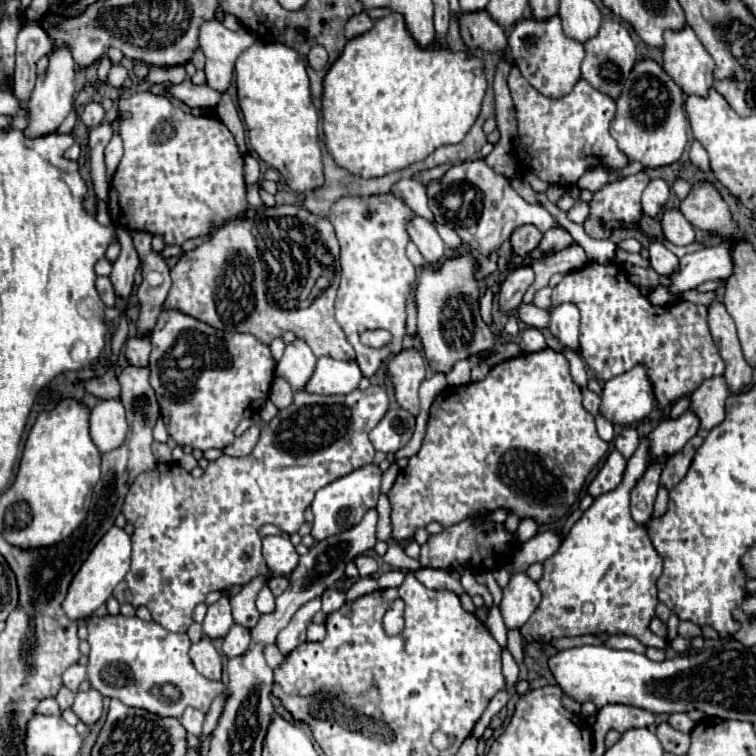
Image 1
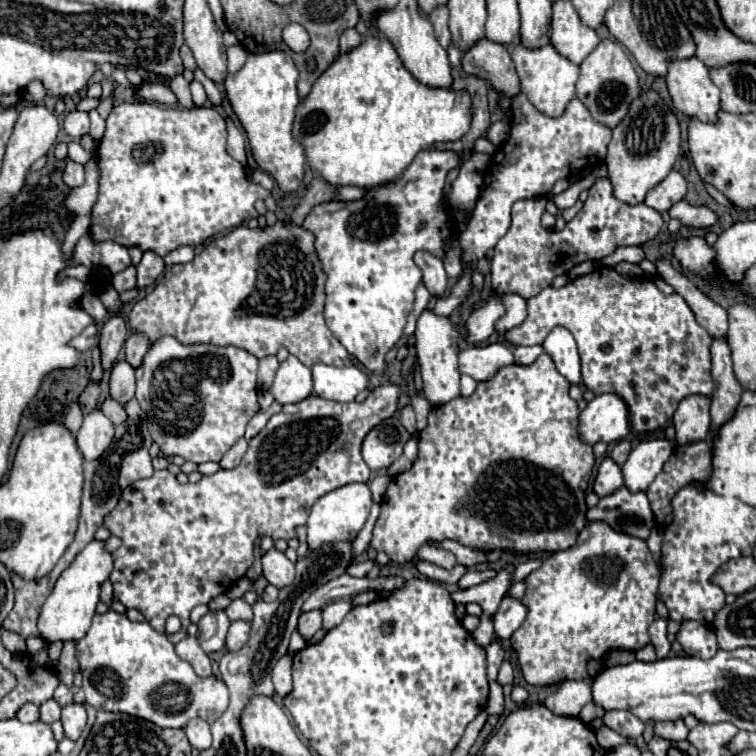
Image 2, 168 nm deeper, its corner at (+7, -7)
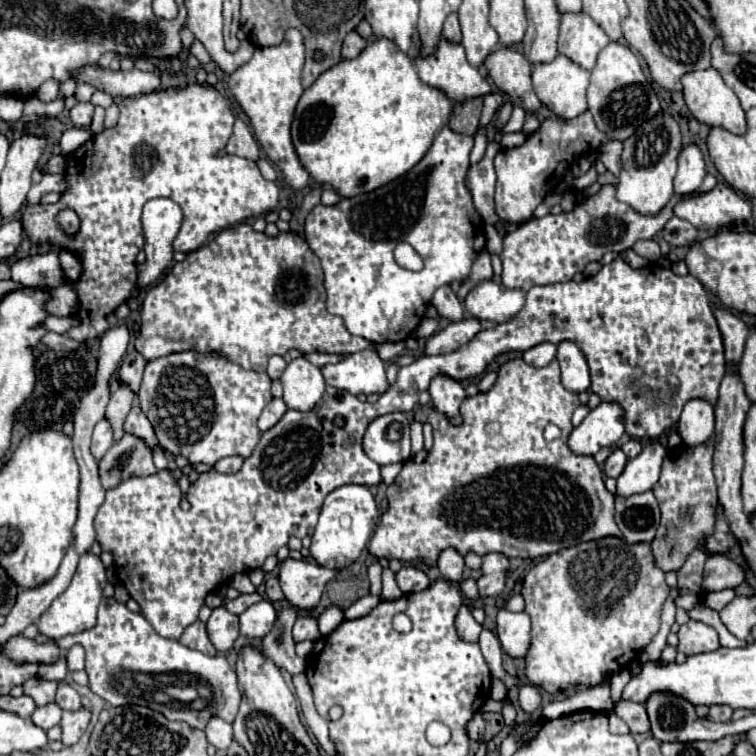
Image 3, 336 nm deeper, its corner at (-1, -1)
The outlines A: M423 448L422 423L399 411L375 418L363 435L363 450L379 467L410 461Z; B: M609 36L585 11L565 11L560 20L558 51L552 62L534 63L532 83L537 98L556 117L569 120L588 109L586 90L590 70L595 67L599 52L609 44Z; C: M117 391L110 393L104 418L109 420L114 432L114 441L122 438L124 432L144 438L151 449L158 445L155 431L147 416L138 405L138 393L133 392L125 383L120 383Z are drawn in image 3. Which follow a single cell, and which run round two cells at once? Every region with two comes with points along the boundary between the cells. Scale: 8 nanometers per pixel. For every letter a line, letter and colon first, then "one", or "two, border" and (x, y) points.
A: two, border (411, 418), (409, 421), (409, 441), (412, 454)
B: two, border (560, 54), (566, 55), (589, 71)
C: two, border (136, 403), (130, 408), (122, 421), (122, 429), (124, 431)

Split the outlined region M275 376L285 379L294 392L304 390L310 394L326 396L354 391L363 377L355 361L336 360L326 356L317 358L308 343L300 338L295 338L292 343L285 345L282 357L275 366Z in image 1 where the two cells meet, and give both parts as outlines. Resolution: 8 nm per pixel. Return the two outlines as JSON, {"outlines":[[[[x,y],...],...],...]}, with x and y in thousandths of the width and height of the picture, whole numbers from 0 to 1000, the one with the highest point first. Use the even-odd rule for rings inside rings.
{"outlines":[[[[390,447],[377,456],[372,475],[365,480],[364,497],[373,499],[388,517],[401,516],[414,496],[419,472],[402,448]]],[[[429,471],[419,474],[415,493],[401,516],[431,524],[460,521],[474,513],[479,499],[479,491],[470,478]]]]}

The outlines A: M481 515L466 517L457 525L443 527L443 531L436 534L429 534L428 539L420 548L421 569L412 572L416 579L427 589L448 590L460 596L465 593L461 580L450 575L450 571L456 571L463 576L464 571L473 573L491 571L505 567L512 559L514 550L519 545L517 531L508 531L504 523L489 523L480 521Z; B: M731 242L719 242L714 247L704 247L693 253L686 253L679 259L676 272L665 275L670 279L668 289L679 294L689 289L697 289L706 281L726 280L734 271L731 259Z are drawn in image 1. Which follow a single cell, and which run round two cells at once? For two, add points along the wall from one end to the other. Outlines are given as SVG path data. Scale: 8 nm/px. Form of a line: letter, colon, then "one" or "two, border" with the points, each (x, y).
A: two, border (422, 568), (440, 568), (449, 573)
B: one

